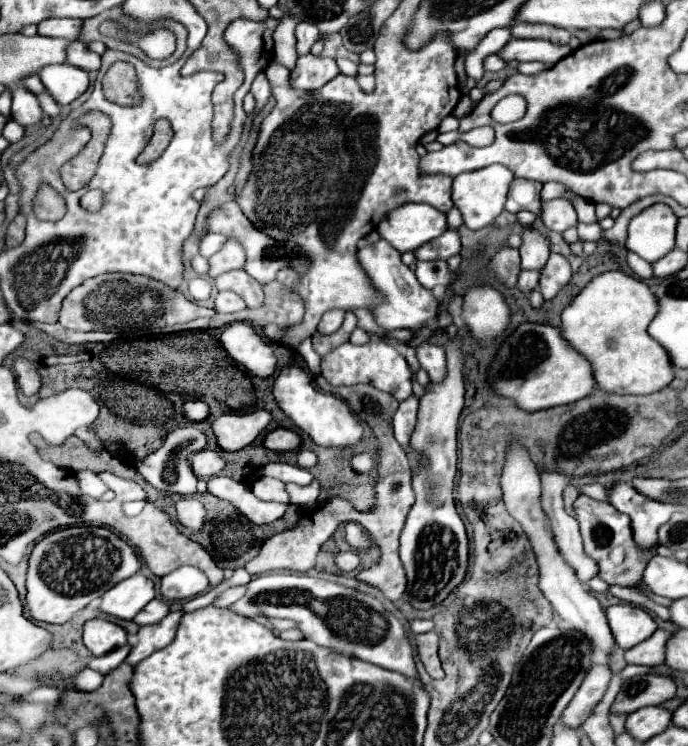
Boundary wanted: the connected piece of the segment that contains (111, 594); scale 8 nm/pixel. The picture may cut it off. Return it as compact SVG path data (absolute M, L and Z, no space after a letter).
M135 573L133 577L119 581L101 597L99 611L117 619L133 619L153 597L153 581L141 573Z

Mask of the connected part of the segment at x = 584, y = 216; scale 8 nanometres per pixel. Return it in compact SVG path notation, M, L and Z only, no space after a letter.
M575 197L575 199L571 201L571 205L575 207L581 223L593 223L593 221L595 221L595 205L593 205L591 201L587 201L587 199L583 199L583 197Z

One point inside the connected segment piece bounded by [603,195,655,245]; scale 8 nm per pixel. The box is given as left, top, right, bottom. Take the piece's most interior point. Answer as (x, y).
(618, 234)

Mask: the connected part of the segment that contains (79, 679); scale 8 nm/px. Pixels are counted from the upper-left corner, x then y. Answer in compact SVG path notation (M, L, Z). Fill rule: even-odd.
M85 669L85 671L81 671L73 681L75 681L75 685L79 685L83 691L95 691L95 689L101 687L101 683L103 683L103 675L97 673L97 671Z

